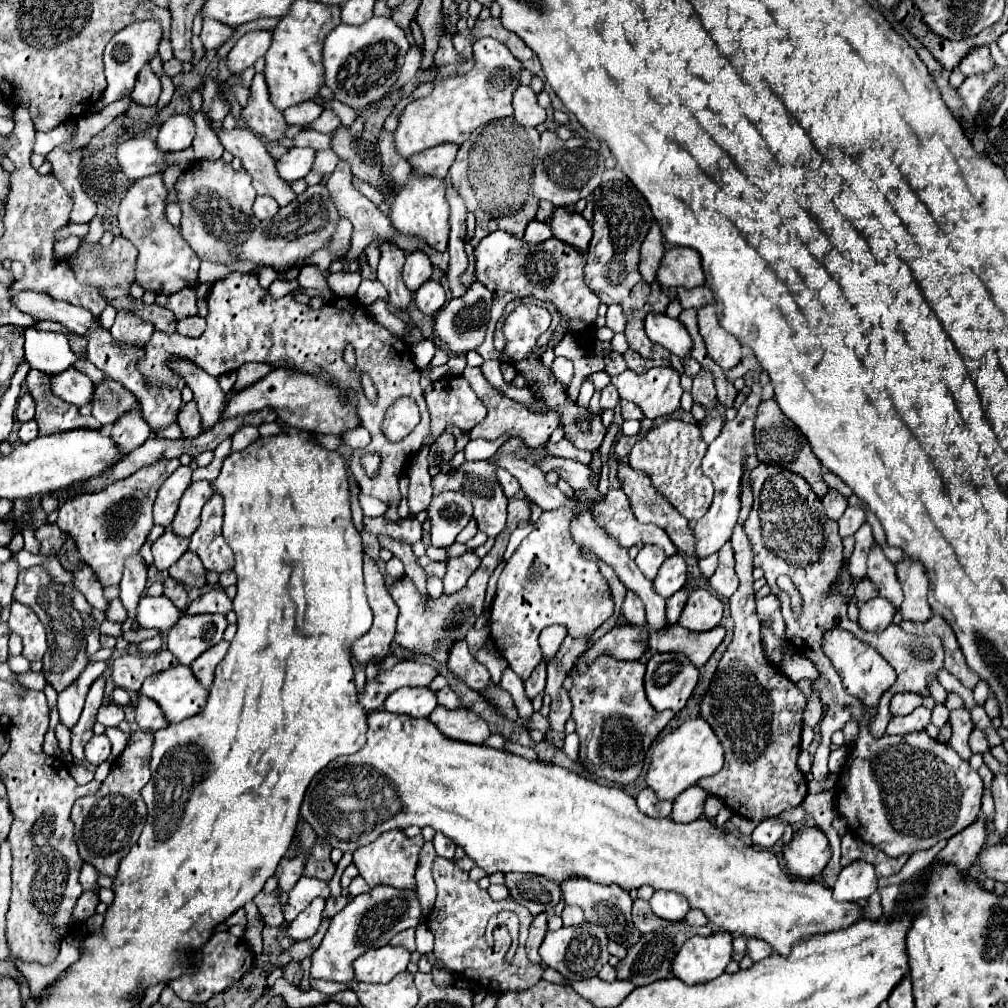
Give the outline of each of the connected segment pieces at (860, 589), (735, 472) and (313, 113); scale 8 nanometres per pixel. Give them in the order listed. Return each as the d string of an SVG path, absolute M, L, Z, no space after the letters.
M864 578L864 580L860 580L856 584L856 600L858 602L866 602L866 600L872 600L876 596L878 596L878 590L876 590L876 586L868 578Z
M754 384L750 396L746 402L740 406L736 418L732 422L726 422L722 428L722 434L708 446L708 452L702 460L702 470L704 474L714 482L714 502L704 514L694 528L694 548L696 548L696 558L706 558L710 554L720 552L720 548L730 540L732 528L738 520L740 512L740 478L742 478L742 458L748 454L748 448L754 444L754 418L756 418L756 408L760 404L760 392L762 386Z
M310 100L310 102L302 102L298 106L288 108L284 112L284 118L288 120L288 124L300 124L300 126L304 126L304 124L314 122L322 114L322 110L324 108L320 104L316 104L316 102Z

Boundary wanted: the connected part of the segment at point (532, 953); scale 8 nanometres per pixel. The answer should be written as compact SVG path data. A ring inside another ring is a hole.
M538 914L532 924L530 924L530 936L528 936L528 942L526 942L526 954L528 954L528 960L538 964L540 962L540 954L538 954L538 948L546 936L548 928L546 928L546 914Z

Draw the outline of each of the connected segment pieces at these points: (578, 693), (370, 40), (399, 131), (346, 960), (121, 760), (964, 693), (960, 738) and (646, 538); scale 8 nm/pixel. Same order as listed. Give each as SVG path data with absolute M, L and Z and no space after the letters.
M598 656L584 674L570 670L572 678L572 720L576 722L576 734L580 736L578 760L584 768L604 780L630 784L634 782L644 766L644 754L648 752L654 738L674 718L672 712L656 712L648 704L644 692L644 662L624 662L612 656Z
M372 16L360 26L340 24L326 36L322 48L326 86L342 104L356 110L366 110L390 92L392 84L398 80L408 48L410 44L402 28L398 28L392 18Z
M480 38L474 42L474 66L462 76L444 78L434 90L420 100L410 102L404 108L400 124L396 128L396 148L404 158L418 154L426 148L450 142L464 144L468 136L482 124L512 116L512 92L520 86L522 62L494 38Z
M376 886L366 894L348 900L340 910L324 936L320 946L311 956L310 976L334 982L348 982L354 978L352 962L372 948L386 946L398 932L418 926L422 918L420 904L414 890L398 890L392 886Z
M134 732L128 746L112 764L108 778L94 796L84 796L74 802L72 822L76 824L76 844L84 862L92 864L104 876L116 876L120 858L136 844L146 820L146 804L140 796L142 786L150 780L150 752L154 736L150 732Z
M944 668L940 670L940 684L946 688L946 692L956 692L958 696L962 696L962 700L966 702L966 708L972 708L976 706L974 698L972 698L972 690L964 688L952 674L948 674Z
M952 710L950 712L950 724L952 724L952 738L948 740L948 744L960 754L962 760L968 760L972 756L970 746L968 746L968 736L974 728L970 712L968 710Z
M612 488L600 502L584 502L582 508L590 510L596 516L596 524L600 524L600 528L604 528L622 548L630 548L642 540L644 544L654 542L664 548L668 556L676 554L676 546L660 526L640 524L634 518L628 498L620 488Z

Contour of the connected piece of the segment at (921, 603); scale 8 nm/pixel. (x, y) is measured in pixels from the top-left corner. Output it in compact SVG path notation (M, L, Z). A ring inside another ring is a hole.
M904 556L900 562L896 562L896 574L904 590L904 602L900 608L902 618L912 622L926 622L932 616L932 608L926 600L928 592L926 568L918 560Z

